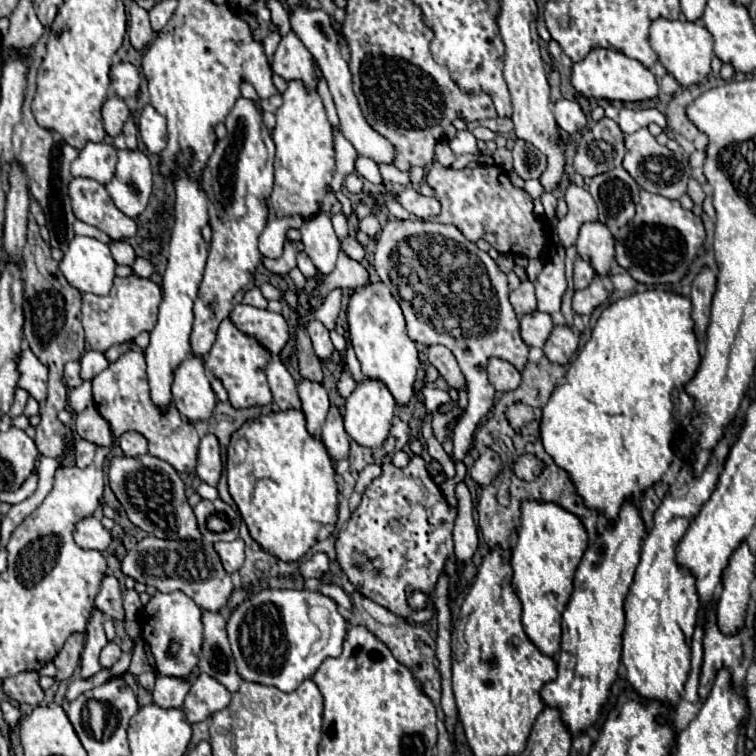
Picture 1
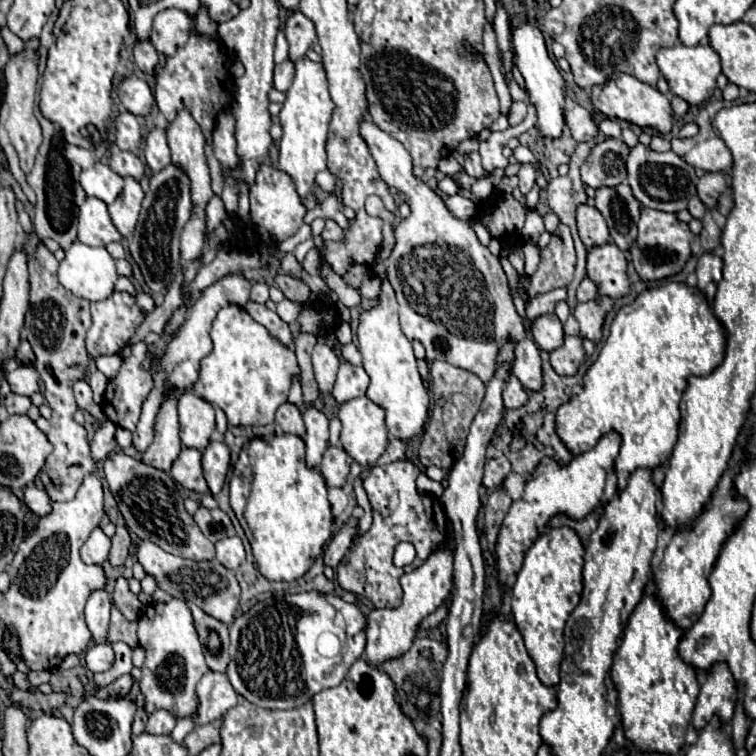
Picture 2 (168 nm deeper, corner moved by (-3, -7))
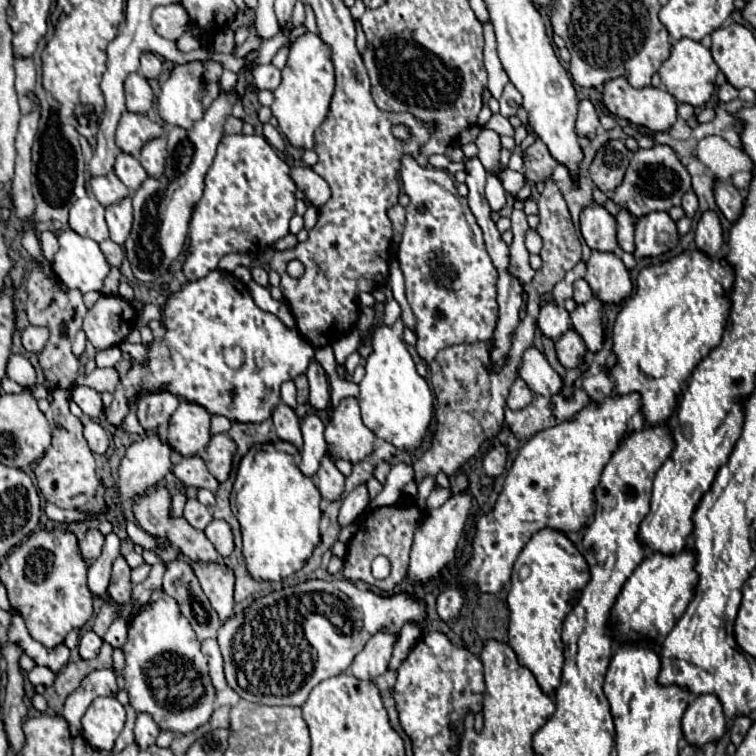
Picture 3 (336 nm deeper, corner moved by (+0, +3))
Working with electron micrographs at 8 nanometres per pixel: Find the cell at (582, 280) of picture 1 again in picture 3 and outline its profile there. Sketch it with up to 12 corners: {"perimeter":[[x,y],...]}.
{"perimeter":[[586,279],[574,283],[574,301],[586,303],[592,297],[592,289]]}

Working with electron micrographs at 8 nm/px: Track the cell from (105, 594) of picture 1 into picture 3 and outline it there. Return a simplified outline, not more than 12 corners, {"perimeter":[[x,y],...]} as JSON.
{"perimeter":[[124,557],[112,567],[108,595],[116,603],[132,599],[130,567]]}

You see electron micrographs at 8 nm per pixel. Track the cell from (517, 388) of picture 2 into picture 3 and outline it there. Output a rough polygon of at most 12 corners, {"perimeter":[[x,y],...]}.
{"perimeter":[[520,377],[510,387],[506,405],[522,409],[532,401],[532,391]]}

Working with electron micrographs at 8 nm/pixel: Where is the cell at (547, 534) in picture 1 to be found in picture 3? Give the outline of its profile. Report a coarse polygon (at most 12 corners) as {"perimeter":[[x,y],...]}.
{"perimeter":[[566,533],[518,555],[508,643],[542,691],[564,665],[562,621],[590,581]]}

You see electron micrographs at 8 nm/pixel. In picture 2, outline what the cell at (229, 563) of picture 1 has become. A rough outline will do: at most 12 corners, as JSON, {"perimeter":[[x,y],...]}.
{"perimeter":[[239,537],[215,543],[217,561],[235,571],[245,559]]}

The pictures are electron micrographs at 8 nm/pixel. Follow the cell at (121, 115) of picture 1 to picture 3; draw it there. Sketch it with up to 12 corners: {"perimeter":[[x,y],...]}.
{"perimeter":[[122,113],[116,145],[138,155],[164,129],[140,113]]}

